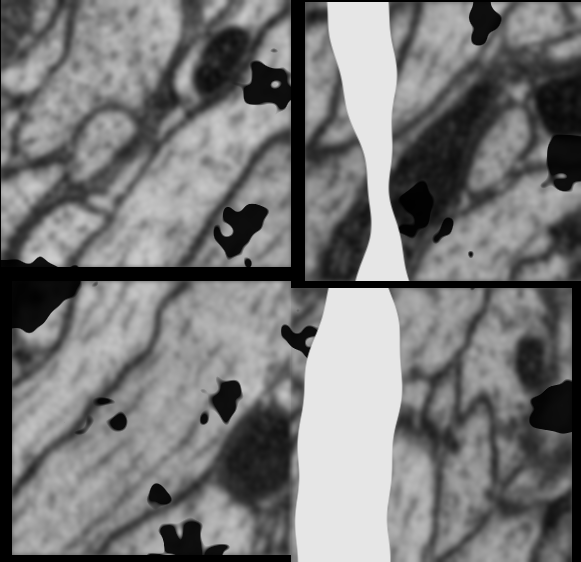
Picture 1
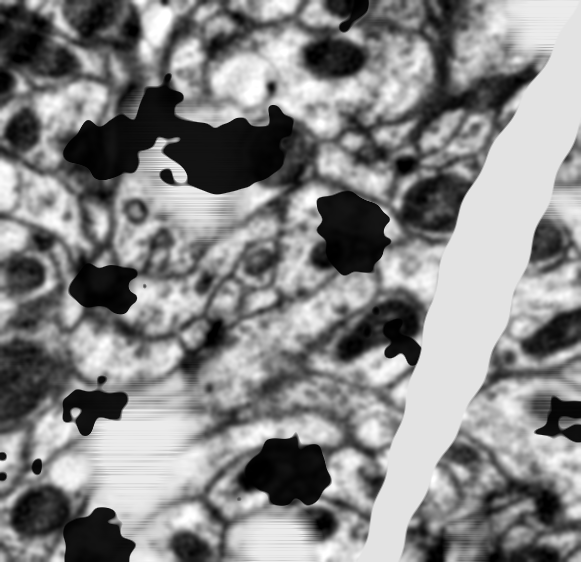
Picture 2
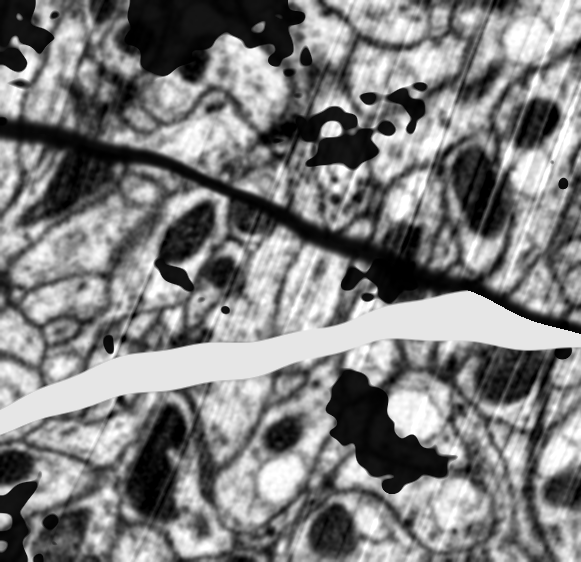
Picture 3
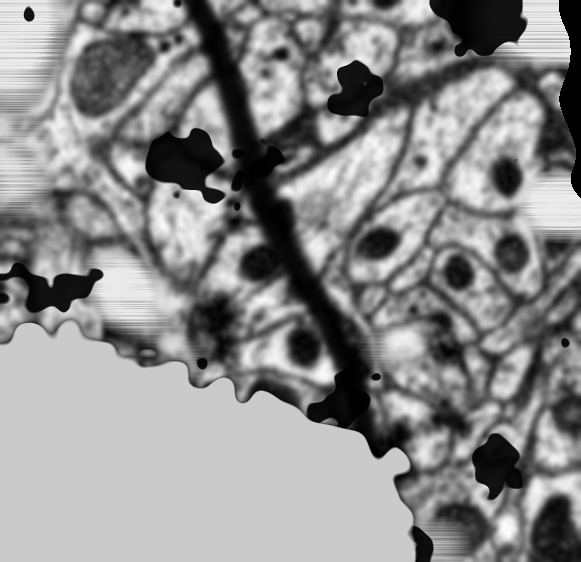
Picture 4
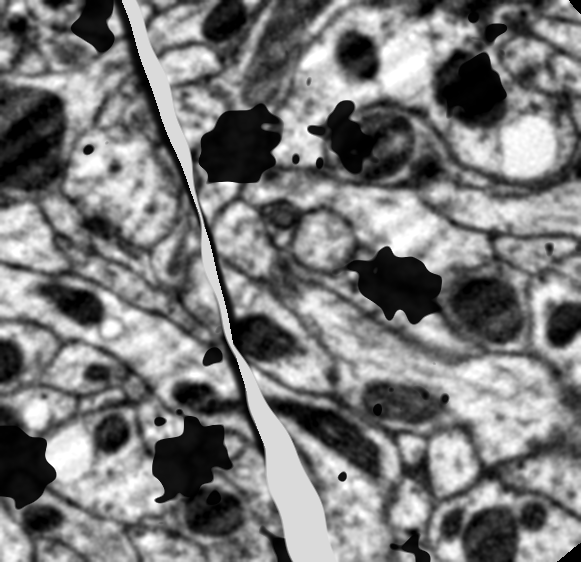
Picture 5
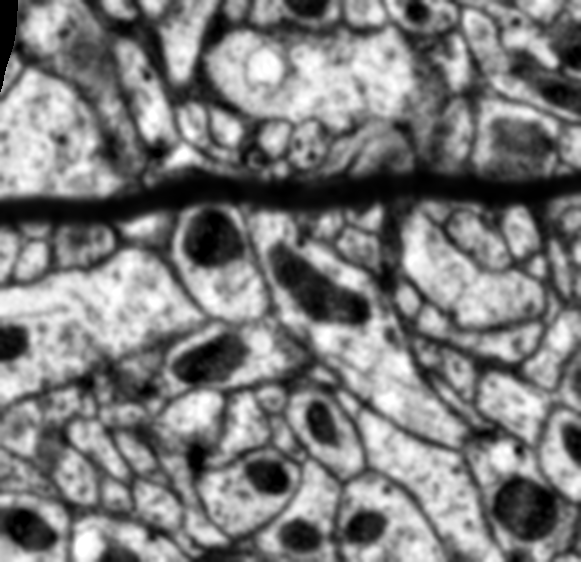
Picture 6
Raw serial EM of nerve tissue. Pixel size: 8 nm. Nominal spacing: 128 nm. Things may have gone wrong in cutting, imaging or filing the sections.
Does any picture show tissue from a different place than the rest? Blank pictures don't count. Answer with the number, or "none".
1

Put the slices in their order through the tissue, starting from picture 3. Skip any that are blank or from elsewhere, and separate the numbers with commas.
3, 4, 6, 2, 5

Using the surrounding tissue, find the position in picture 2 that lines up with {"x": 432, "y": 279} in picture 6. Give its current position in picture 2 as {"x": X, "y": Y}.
{"x": 176, "y": 319}

